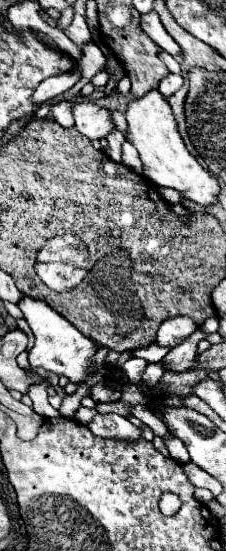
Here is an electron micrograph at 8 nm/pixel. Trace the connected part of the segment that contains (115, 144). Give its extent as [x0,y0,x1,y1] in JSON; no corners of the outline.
[107,130,125,162]

